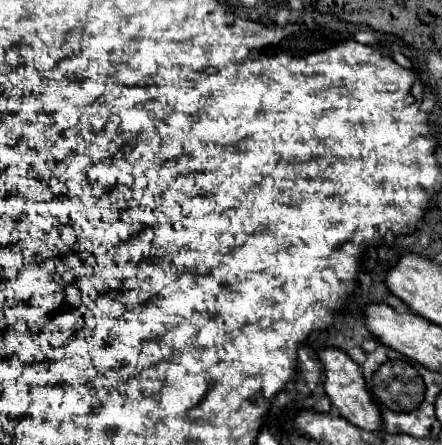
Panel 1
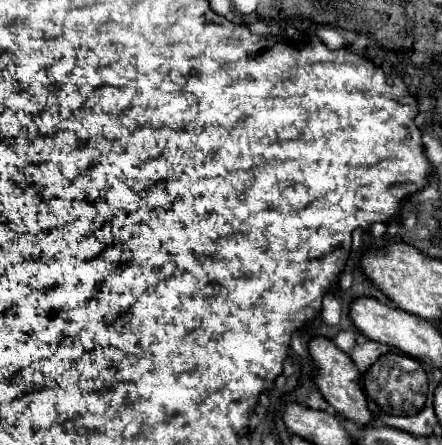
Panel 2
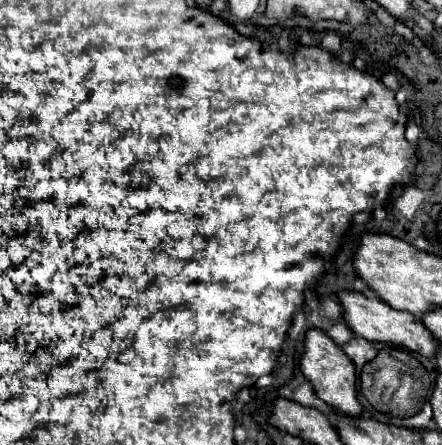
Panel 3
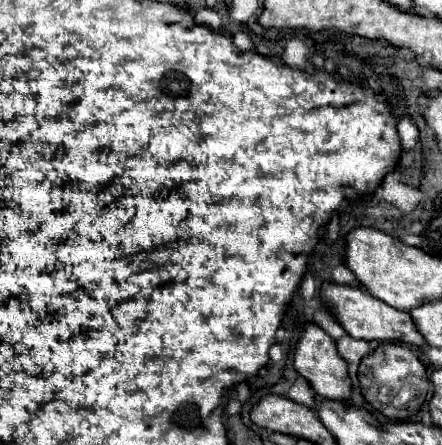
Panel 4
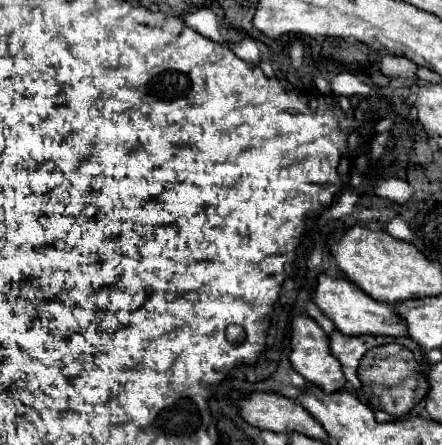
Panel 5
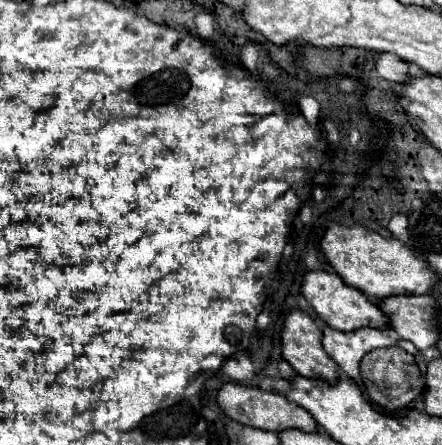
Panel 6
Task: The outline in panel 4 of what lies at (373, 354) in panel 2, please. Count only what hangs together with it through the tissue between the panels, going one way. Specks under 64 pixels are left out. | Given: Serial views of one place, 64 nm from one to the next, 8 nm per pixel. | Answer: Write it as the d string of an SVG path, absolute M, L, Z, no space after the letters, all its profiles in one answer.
M342 336L338 342L338 352L342 354L342 358L348 362L350 366L350 378L354 388L358 388L360 385L357 373L360 365L360 360L364 356L368 356L368 352L372 352L372 348L376 348L376 340L374 342L368 342L368 340L356 340L352 336Z

